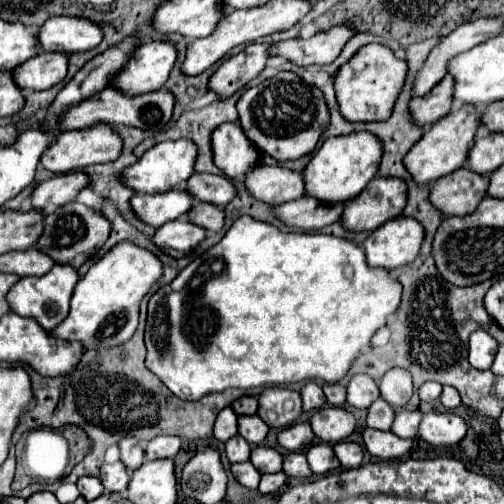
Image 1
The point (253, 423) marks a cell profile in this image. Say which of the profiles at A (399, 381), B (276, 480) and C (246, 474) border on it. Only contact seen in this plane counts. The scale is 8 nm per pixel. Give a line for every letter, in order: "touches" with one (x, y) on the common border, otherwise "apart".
A: apart
B: apart
C: apart

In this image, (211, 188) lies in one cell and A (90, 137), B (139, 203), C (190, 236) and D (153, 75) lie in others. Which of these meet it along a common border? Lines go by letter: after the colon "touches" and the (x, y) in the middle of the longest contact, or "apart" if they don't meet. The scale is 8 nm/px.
A: apart
B: touches (189, 194)
C: apart
D: apart

